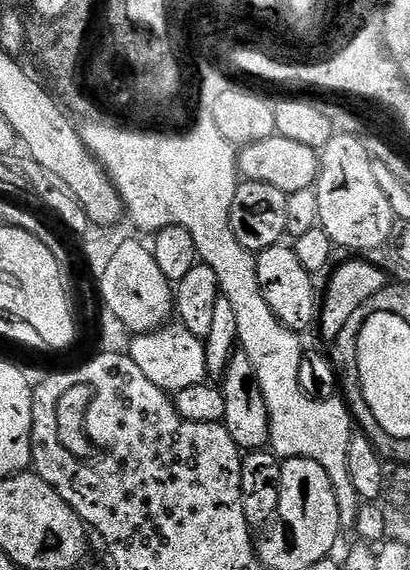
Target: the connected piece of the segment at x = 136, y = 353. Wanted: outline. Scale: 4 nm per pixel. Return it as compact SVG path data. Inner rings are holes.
M168 323L156 331L137 334L130 343L129 357L144 373L147 382L164 393L191 388L207 380L207 357L203 340L179 323Z

